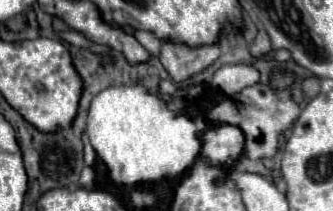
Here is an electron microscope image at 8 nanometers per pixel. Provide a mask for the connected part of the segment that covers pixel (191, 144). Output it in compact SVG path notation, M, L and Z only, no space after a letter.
M116 85L100 91L90 103L86 131L94 151L106 163L110 179L126 187L178 177L194 165L202 149L194 121L182 111L170 109L162 95L150 93L144 85Z

